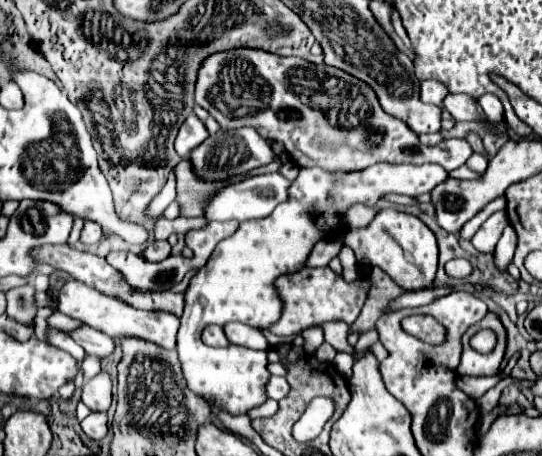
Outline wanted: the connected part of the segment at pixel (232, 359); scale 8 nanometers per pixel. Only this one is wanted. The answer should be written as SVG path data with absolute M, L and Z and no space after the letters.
M378 163L364 171L326 171L322 167L310 167L300 169L300 175L292 181L288 189L288 201L280 203L272 215L260 219L260 221L244 221L240 223L238 231L230 235L228 239L222 239L214 253L210 255L208 263L190 279L188 289L184 291L184 313L180 317L180 331L178 331L178 355L182 363L184 377L188 381L188 387L202 395L206 401L216 401L220 407L224 407L228 413L248 413L254 405L262 405L266 399L264 387L270 379L270 373L266 369L266 357L264 351L252 351L246 347L226 347L226 349L214 349L206 347L200 339L203 328L209 325L224 327L230 321L242 321L256 329L268 329L268 325L276 323L282 313L282 301L276 293L276 277L284 273L296 273L304 267L310 251L314 245L322 239L338 239L346 231L346 211L352 205L366 205L376 207L378 199L386 193L398 193L398 195L410 195L420 197L422 193L430 193L440 181L446 181L448 173L434 163L426 165L388 165Z

